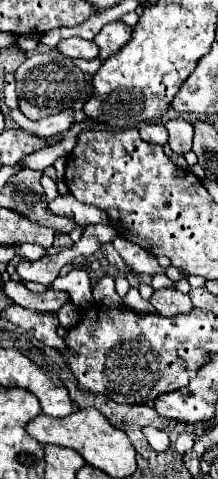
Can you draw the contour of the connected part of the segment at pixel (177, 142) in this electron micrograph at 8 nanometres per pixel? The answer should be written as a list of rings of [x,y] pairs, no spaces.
[[[171,119],[165,123],[165,129],[169,131],[169,145],[173,153],[185,155],[191,151],[191,139],[193,139],[193,125],[185,119]]]

